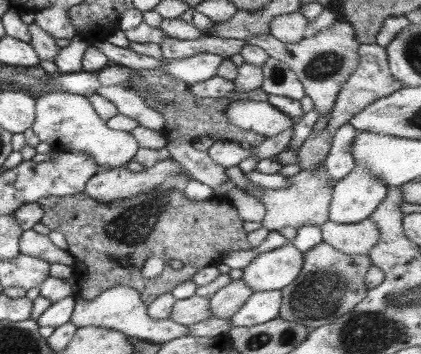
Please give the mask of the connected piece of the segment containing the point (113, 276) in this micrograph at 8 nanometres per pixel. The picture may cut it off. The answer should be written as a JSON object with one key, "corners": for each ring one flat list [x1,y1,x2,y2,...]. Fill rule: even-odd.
{"corners":[[160,186,133,198,112,200,111,203,99,203,83,191,69,196,39,197,36,204,45,213,40,222,65,236,68,245,66,251,75,260,72,267,79,285,76,297,83,300,95,300,108,289,122,285,137,290,142,302,148,307,158,296,172,293,181,282,192,281,192,277,203,267,218,264,224,253,252,249,243,227,244,222,227,199,212,197,207,200,191,200,187,198,182,186],[151,257,163,259,167,265,165,272,155,279,147,279,141,273,145,261],[170,260,181,260,183,266,173,270,168,266]]}

